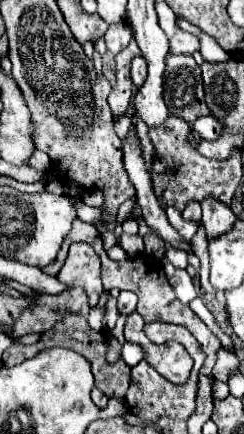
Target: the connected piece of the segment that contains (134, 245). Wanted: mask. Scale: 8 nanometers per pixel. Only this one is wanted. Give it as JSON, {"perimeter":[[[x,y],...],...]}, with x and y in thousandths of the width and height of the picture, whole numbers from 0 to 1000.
{"perimeter":[[[504,537],[492,551],[492,565],[529,588],[549,592],[594,585],[586,546],[570,539],[525,541]]]}

